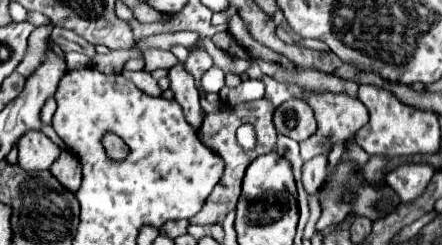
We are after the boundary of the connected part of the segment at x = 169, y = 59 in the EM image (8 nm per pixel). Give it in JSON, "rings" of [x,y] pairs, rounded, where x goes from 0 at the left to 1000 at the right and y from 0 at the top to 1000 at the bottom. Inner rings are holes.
{"rings":[[[330,200],[326,224],[326,290],[348,290],[348,282],[380,282],[403,257],[403,241],[385,208],[362,208],[362,200]]]}

